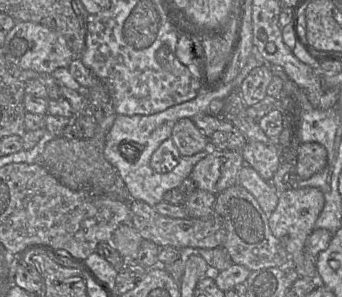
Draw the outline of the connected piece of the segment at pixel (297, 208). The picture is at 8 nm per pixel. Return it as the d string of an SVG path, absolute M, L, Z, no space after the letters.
M315 187L291 188L279 193L275 210L268 215L268 224L272 234L281 242L290 257L290 264L299 277L316 278L316 257L305 251L308 236L314 230L314 224L324 206L323 193Z

